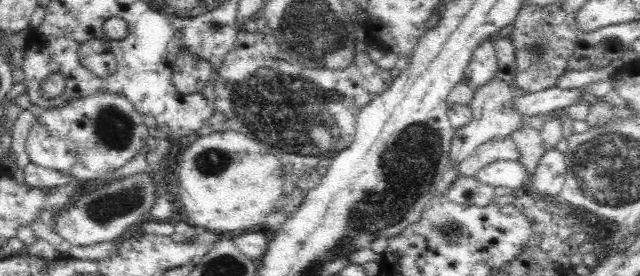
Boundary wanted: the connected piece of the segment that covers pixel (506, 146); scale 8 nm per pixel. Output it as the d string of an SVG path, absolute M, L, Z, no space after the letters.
M510 135L503 139L487 139L481 145L473 149L471 155L467 155L461 163L458 163L459 175L471 177L477 173L481 167L493 163L493 161L517 161L520 162L521 154L517 145Z

